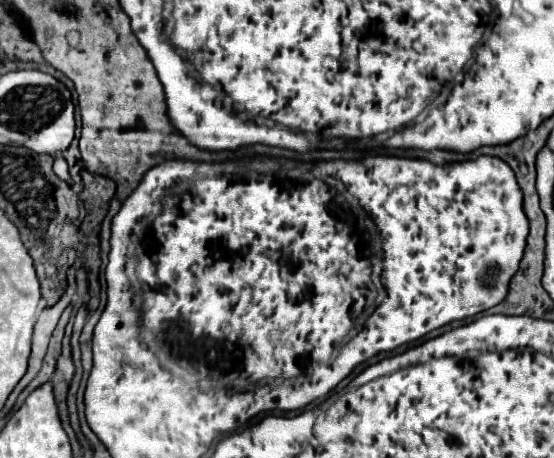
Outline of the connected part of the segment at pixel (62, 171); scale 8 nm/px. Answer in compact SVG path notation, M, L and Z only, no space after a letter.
M56 158L53 164L54 173L62 180L64 180L68 185L72 186L72 182L68 175L68 164L63 158Z

